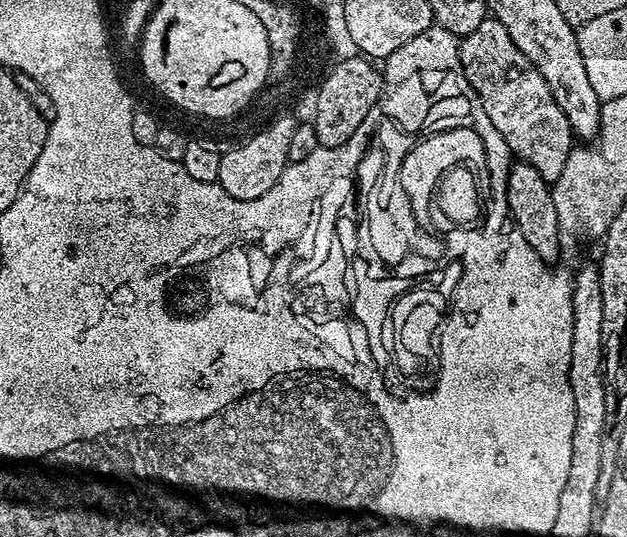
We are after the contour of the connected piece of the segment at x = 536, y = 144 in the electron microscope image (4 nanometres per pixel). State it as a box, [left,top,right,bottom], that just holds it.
[458,16,574,184]

